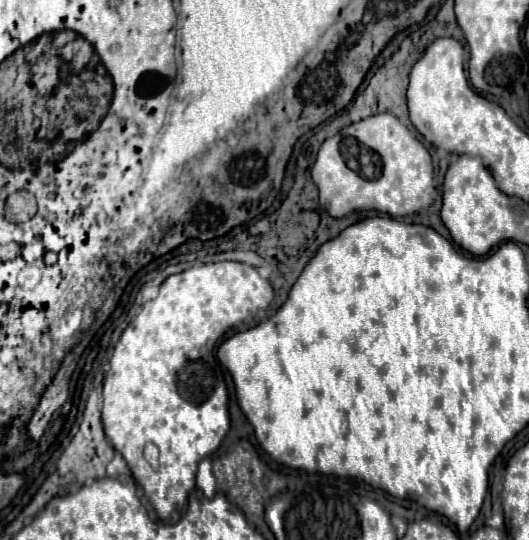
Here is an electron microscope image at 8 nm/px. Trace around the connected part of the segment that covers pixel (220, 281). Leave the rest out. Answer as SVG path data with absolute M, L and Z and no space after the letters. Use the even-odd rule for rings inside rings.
M217 261L217 263L201 263L201 265L195 265L195 267L189 267L181 273L173 273L169 275L161 287L159 287L159 293L155 299L147 301L143 307L141 307L141 313L135 317L135 321L131 323L133 331L123 331L119 343L115 345L115 351L113 351L113 357L109 361L109 371L105 373L105 381L103 381L103 407L101 407L101 421L103 421L103 429L105 429L105 435L107 439L113 443L113 447L125 457L135 481L141 485L145 497L149 499L149 503L153 505L155 513L159 515L159 519L167 521L171 519L175 513L179 513L181 509L185 509L187 505L187 495L189 491L195 487L195 473L197 473L197 465L203 457L211 455L221 439L227 435L229 431L229 411L227 411L227 387L225 387L225 381L223 381L223 373L221 369L217 369L217 361L215 361L215 345L217 341L221 339L221 335L225 331L229 331L231 327L235 327L237 323L253 317L257 313L257 309L267 309L269 303L273 301L273 289L271 289L271 283L267 279L263 279L255 267L247 265L247 263L239 263L239 261ZM145 443L153 443L159 447L159 469L153 471L151 465L147 465L143 461L143 447Z

